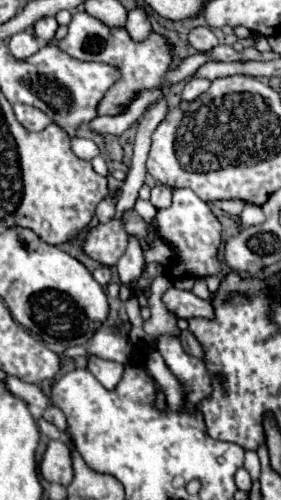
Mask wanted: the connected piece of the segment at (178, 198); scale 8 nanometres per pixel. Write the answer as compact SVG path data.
M190 188L174 190L172 206L164 212L158 212L156 216L156 228L164 240L168 240L172 246L176 246L176 264L168 268L168 274L172 278L180 276L210 276L220 270L218 262L218 248L222 244L220 238L220 222L212 214L210 206L198 198Z

